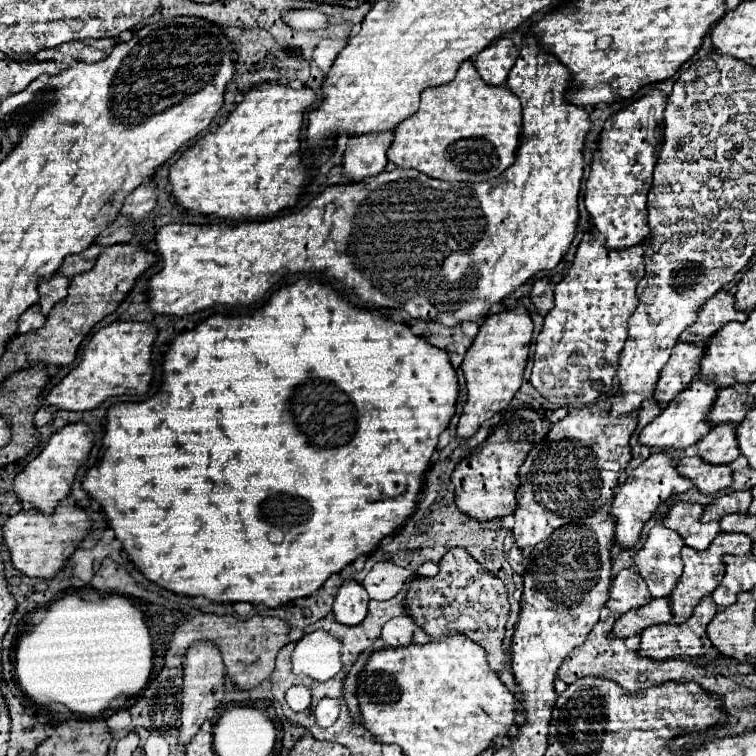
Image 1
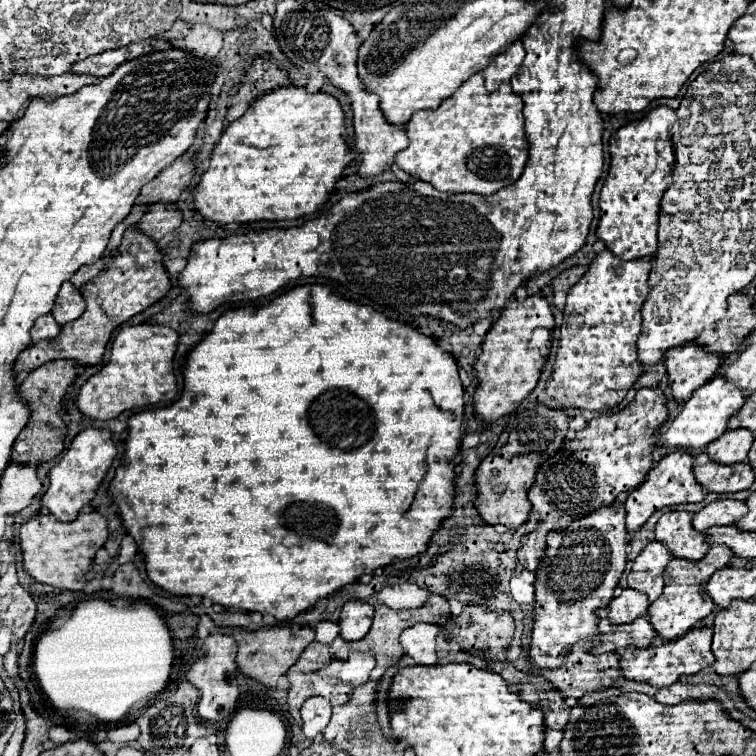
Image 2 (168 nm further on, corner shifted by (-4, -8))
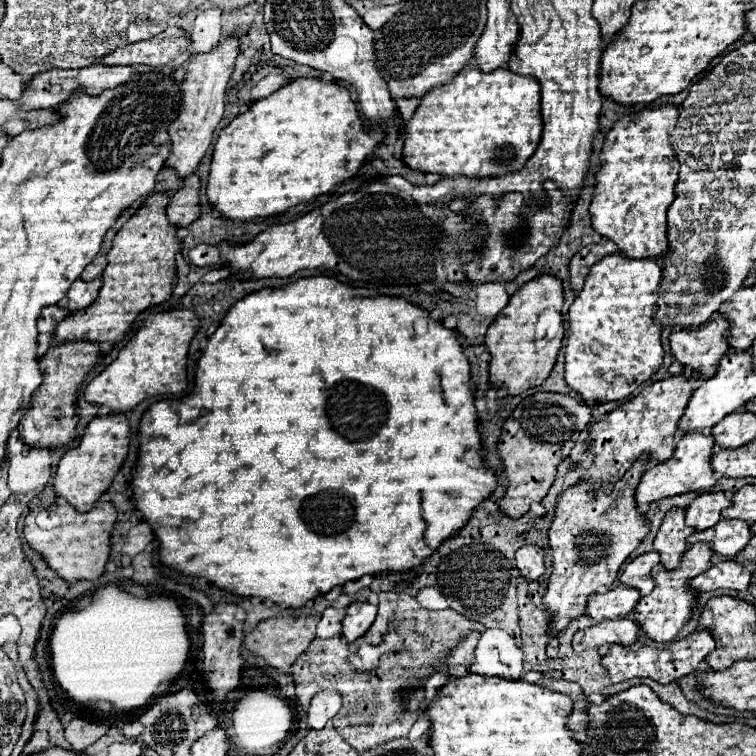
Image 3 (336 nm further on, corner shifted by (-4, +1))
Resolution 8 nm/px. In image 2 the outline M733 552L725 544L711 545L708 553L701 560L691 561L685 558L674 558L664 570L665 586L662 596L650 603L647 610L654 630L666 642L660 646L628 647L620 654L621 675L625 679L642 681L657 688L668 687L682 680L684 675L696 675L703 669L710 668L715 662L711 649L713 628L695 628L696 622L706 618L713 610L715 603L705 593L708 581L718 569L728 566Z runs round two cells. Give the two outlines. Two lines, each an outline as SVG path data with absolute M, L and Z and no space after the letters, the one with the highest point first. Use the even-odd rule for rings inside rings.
M716 544L711 545L708 553L701 560L691 561L675 557L668 563L664 570L663 594L658 600L650 603L647 610L647 617L649 617L657 635L665 641L677 640L677 638L686 635L689 630L693 630L696 622L700 622L713 611L715 603L705 593L705 587L718 569L728 566L731 558L733 558L733 552L729 547L725 547L725 544Z
M704 626L694 627L681 638L666 641L660 646L628 647L620 654L621 675L624 675L625 679L642 681L657 688L668 687L682 680L684 675L696 675L713 665L715 657L711 649L712 640L713 628Z

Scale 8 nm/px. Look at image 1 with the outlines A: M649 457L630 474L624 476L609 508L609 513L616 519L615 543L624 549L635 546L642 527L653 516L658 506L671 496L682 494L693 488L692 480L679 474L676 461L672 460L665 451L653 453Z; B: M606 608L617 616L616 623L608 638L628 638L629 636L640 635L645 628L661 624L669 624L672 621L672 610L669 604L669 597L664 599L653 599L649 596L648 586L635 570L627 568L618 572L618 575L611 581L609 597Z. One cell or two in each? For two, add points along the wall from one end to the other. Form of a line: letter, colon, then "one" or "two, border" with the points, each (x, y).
A: one
B: two, border (653, 599), (635, 607), (617, 616)

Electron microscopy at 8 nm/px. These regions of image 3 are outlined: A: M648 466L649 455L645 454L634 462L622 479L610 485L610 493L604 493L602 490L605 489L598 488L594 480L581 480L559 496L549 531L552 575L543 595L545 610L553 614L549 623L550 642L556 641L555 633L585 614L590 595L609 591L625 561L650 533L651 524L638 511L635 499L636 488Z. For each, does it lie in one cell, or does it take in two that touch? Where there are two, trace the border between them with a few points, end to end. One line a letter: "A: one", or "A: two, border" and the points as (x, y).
A: one

